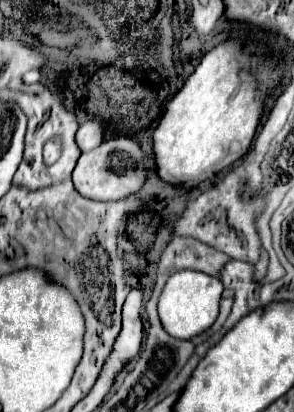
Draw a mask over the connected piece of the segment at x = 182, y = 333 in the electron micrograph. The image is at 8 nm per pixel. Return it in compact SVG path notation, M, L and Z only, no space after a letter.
M192 269L174 273L168 279L168 283L160 295L160 301L158 301L158 315L162 319L162 325L176 339L192 339L192 337L204 333L218 317L222 291L224 291L224 287L218 277L206 275L202 271L192 271Z

